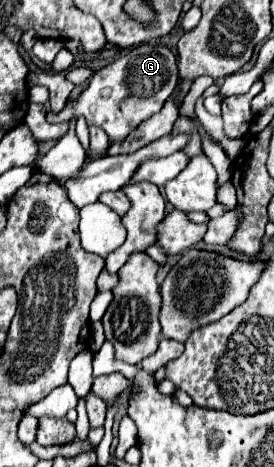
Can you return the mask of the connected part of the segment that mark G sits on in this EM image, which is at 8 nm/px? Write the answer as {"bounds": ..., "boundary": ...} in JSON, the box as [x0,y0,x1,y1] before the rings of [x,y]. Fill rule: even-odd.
{"bounds":[46,44,178,142],"boundary":[[[138,44],[130,48],[128,54],[116,62],[96,70],[90,78],[88,88],[82,92],[78,102],[70,102],[62,112],[48,112],[46,119],[50,123],[68,122],[74,114],[84,116],[90,126],[102,128],[112,142],[124,140],[142,120],[158,112],[168,96],[178,86],[178,68],[176,56],[164,44]]]}

